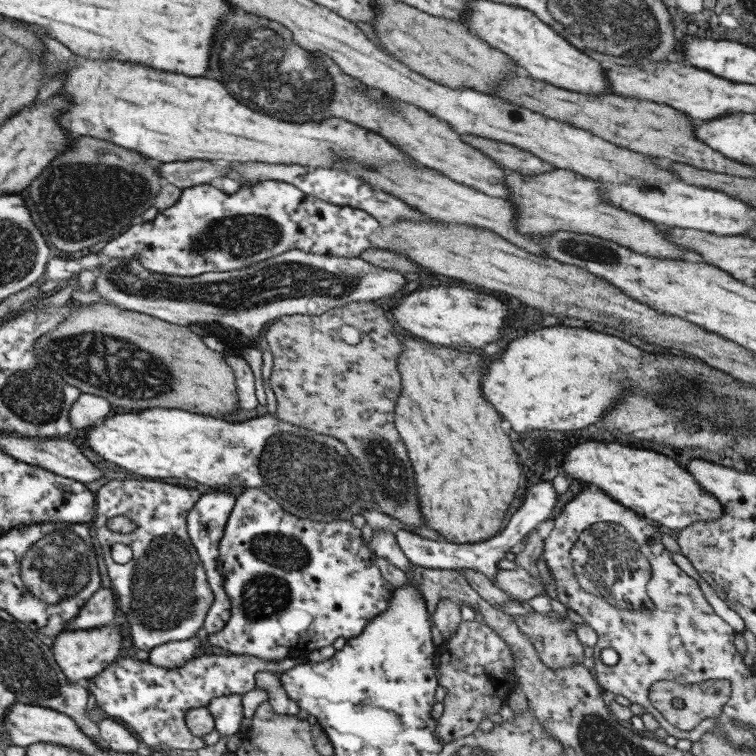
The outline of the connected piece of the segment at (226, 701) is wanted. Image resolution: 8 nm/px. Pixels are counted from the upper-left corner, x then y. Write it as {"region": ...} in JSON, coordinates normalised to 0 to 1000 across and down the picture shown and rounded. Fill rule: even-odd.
{"region":[[[304,918],[283,923],[274,934],[282,950],[284,964],[292,974],[307,974],[317,967],[323,952],[320,918]]]}

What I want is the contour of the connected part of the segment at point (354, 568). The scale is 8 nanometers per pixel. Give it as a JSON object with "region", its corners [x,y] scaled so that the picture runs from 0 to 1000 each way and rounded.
{"region":[[[328,646],[312,659],[312,664],[302,690],[298,696],[295,710],[291,713],[288,721],[288,754],[294,757],[294,767],[296,767],[296,778],[299,786],[304,791],[304,817],[302,824],[296,827],[296,832],[278,840],[270,837],[262,839],[259,843],[250,844],[242,848],[220,849],[212,854],[205,854],[197,860],[198,878],[212,881],[212,884],[238,884],[243,881],[249,873],[257,870],[257,865],[262,860],[275,860],[275,864],[300,864],[312,866],[328,866],[347,873],[373,873],[376,870],[392,872],[394,868],[406,868],[414,860],[421,860],[427,854],[437,854],[447,844],[456,844],[458,847],[472,843],[483,831],[483,828],[495,820],[500,812],[505,812],[513,804],[516,788],[521,783],[522,776],[516,772],[504,759],[500,747],[497,747],[499,737],[493,733],[488,721],[484,720],[479,710],[479,701],[471,698],[464,688],[442,688],[442,690],[421,690],[421,688],[405,688],[405,685],[394,685],[384,677],[378,677],[362,659],[357,659],[349,648],[344,646]]]}

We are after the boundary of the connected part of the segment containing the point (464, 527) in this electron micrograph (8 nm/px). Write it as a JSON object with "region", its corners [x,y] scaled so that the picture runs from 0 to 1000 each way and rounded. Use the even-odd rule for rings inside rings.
{"region":[[[533,438],[528,444],[533,455],[526,474],[532,516],[522,537],[522,565],[548,616],[558,688],[597,718],[648,714],[661,704],[672,669],[688,660],[688,616],[675,579],[661,563],[664,556],[638,526],[635,497],[646,483],[630,468],[556,451]]]}

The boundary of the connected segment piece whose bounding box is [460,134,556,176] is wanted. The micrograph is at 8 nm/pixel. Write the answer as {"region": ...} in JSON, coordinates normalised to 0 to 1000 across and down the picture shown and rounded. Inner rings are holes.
{"region":[[[630,177],[608,179],[608,183],[611,183],[611,188],[635,198],[640,206],[648,209],[651,214],[656,214],[659,220],[675,226],[709,233],[735,224],[730,217],[720,214],[717,209],[706,206],[698,198],[690,198],[690,196],[677,193],[669,188],[638,183],[638,180],[630,180]]]}

